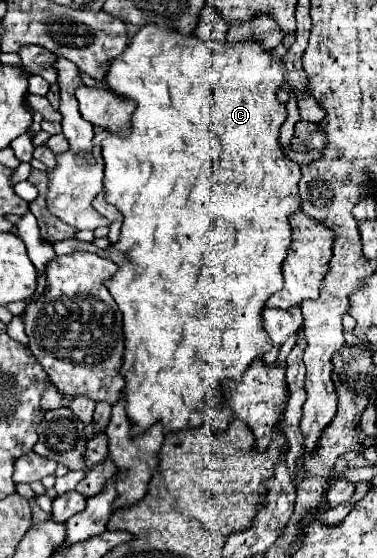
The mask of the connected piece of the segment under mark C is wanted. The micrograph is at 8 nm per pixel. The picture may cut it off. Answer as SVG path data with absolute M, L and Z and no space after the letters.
M145 25L133 37L133 43L109 65L105 81L111 85L113 91L133 99L137 103L131 115L131 133L127 137L121 135L107 135L103 141L103 159L105 159L105 191L107 201L115 205L125 221L121 227L121 237L115 245L100 249L89 242L77 239L77 251L91 252L111 260L119 267L113 275L113 283L105 283L109 293L113 295L115 303L123 313L123 331L125 331L125 355L121 375L125 383L125 413L133 423L131 437L145 433L157 421L165 425L167 431L181 431L181 429L195 429L195 427L209 426L215 423L212 430L227 431L229 423L233 421L231 409L223 405L223 379L239 379L251 361L273 347L271 337L263 329L263 305L267 297L283 289L283 275L281 263L287 257L291 245L291 225L287 217L301 207L301 197L297 191L297 183L301 179L301 169L295 161L283 155L279 147L279 129L287 119L287 109L283 103L277 101L277 91L281 89L283 81L283 63L271 57L261 45L255 41L243 41L237 45L225 43L205 43L195 35L183 37L171 29L159 29L155 25Z

